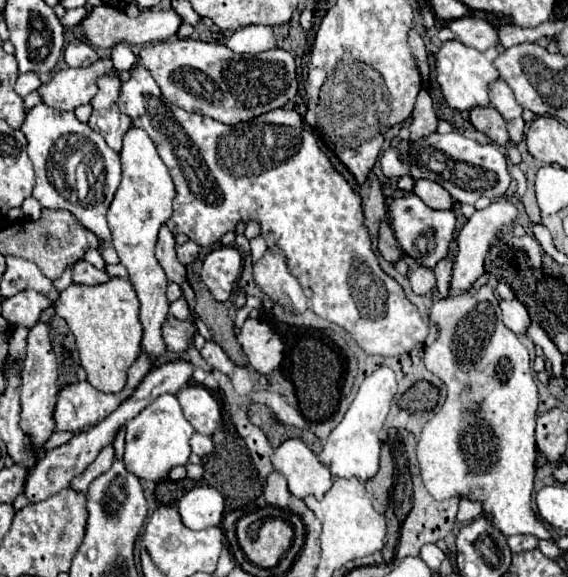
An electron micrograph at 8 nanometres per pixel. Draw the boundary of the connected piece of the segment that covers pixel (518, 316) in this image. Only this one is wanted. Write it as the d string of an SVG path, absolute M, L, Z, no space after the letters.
M517 299L513 301L499 301L499 307L503 311L503 323L515 333L515 335L525 335L527 327L531 325L531 317L525 309L525 305Z

